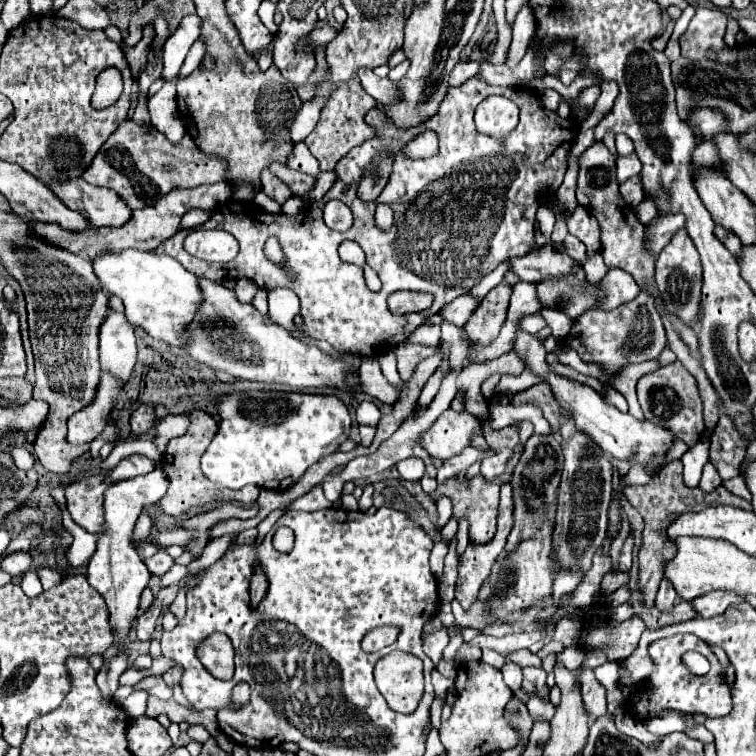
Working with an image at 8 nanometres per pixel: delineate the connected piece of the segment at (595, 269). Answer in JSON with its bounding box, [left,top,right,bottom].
[583,253,607,285]

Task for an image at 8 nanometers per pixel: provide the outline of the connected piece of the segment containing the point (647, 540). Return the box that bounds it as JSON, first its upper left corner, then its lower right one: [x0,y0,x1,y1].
[623,461,751,607]

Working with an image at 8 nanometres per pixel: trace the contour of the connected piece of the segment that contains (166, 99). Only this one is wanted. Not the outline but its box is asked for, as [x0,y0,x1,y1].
[149,81,185,143]

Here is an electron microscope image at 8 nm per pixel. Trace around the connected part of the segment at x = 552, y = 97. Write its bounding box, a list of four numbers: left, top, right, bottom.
[541,89,563,111]

